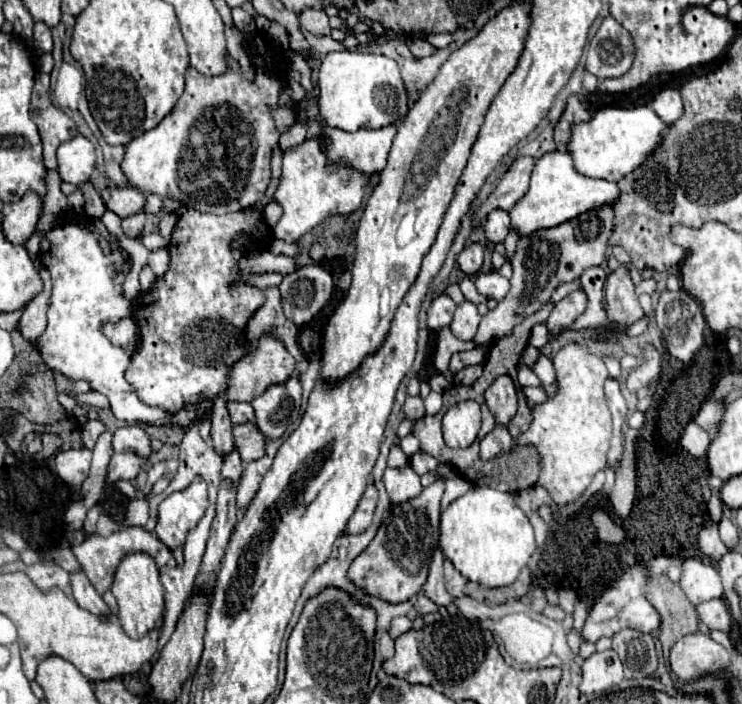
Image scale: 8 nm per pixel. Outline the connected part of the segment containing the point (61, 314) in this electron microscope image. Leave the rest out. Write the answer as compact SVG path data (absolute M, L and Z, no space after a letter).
M85 219L65 221L59 227L49 229L41 241L39 257L49 269L53 281L47 307L47 327L35 341L35 347L47 369L61 373L71 381L87 381L93 391L99 391L109 399L113 415L127 423L179 423L189 427L213 409L211 401L185 405L177 413L147 407L127 383L125 371L131 363L131 355L127 355L123 347L113 345L101 331L105 323L119 323L123 317L131 315L131 301L127 301L123 295L123 281L131 271L131 255L127 251L105 251L99 243L99 235L93 229L93 223Z

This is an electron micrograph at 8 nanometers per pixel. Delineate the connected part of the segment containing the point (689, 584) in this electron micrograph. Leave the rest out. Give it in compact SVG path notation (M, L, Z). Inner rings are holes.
M697 559L685 561L679 585L693 605L699 605L715 597L723 597L723 583L719 571L713 565L705 565Z

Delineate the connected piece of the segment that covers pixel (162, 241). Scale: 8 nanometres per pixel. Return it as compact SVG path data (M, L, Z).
M145 233L141 237L141 243L149 249L149 251L155 251L155 249L167 249L169 241L165 237L161 237L159 233Z

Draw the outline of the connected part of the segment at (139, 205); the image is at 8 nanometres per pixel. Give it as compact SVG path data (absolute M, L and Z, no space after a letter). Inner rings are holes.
M107 187L101 191L101 197L105 201L105 207L115 215L119 215L121 219L145 211L145 195L133 187L125 187L125 189Z

